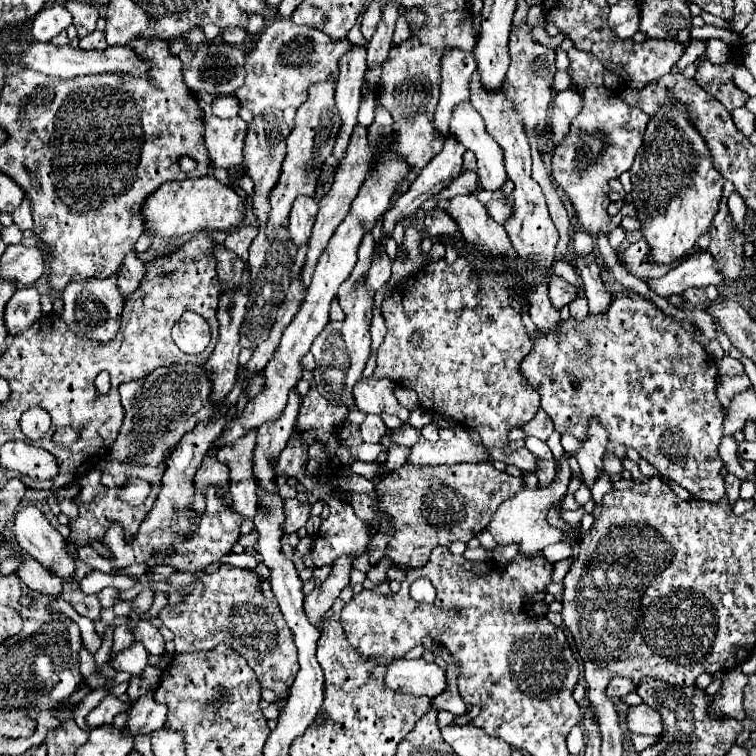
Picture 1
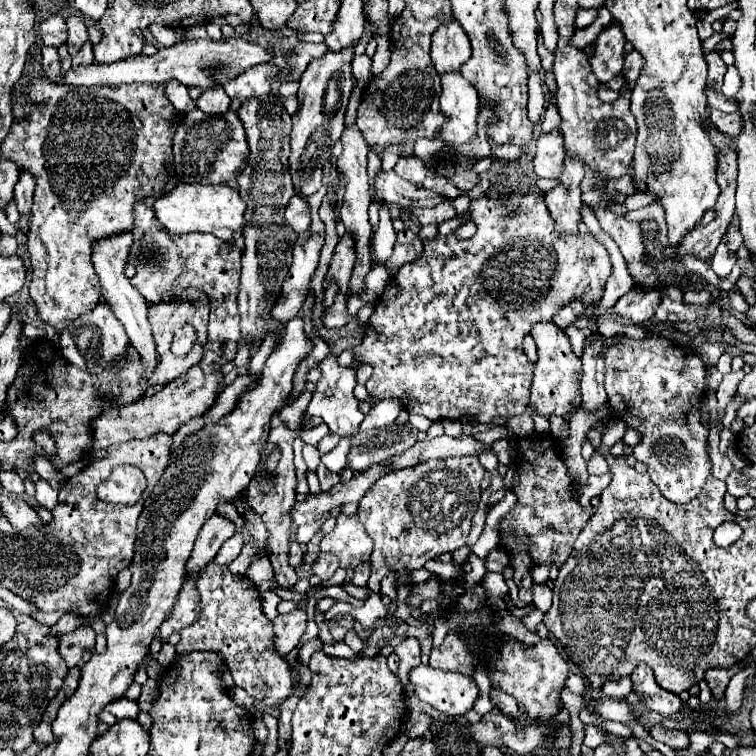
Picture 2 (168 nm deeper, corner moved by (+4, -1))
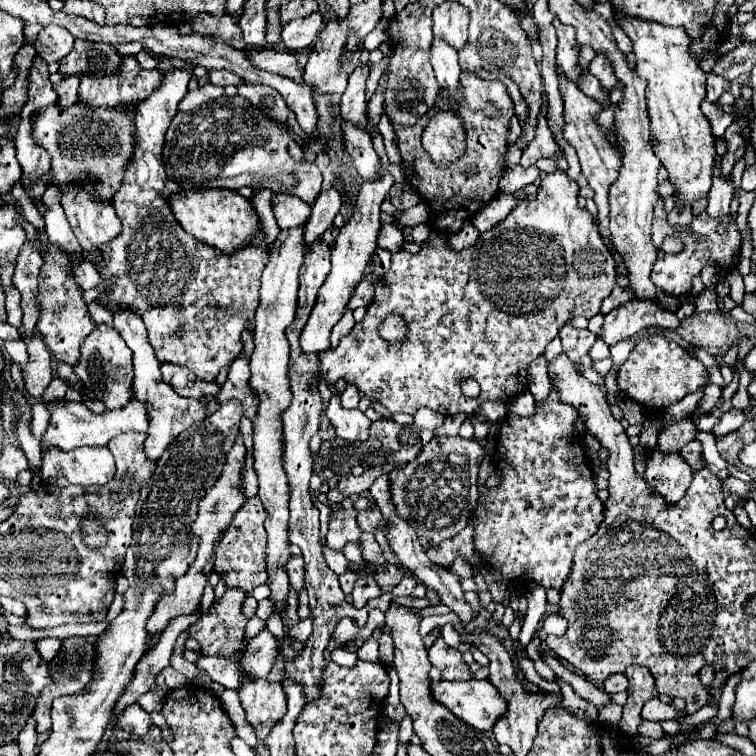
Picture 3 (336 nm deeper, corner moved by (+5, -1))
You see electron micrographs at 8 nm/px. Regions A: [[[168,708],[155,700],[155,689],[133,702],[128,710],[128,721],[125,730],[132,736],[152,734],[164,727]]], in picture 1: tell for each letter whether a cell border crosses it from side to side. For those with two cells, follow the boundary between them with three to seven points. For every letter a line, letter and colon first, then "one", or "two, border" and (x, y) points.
A: one

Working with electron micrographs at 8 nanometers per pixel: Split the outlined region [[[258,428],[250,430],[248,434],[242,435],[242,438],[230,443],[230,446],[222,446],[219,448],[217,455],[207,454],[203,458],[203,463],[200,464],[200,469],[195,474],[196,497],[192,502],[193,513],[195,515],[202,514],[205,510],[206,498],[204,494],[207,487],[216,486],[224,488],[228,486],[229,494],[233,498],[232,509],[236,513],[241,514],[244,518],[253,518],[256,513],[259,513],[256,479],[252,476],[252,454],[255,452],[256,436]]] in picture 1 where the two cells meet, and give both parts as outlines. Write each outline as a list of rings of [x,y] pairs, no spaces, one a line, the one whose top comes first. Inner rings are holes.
[[[258,428],[250,430],[242,438],[219,448],[218,461],[227,464],[230,472],[229,494],[233,498],[232,509],[244,518],[259,513],[256,479],[252,476],[252,454],[255,452]]]
[[[207,454],[203,458],[203,463],[200,464],[200,469],[195,474],[195,488],[196,497],[192,502],[193,513],[195,515],[202,514],[205,510],[206,498],[204,494],[207,487],[216,486],[217,488],[224,488],[230,484],[230,472],[228,472],[227,464],[218,461],[217,455]]]

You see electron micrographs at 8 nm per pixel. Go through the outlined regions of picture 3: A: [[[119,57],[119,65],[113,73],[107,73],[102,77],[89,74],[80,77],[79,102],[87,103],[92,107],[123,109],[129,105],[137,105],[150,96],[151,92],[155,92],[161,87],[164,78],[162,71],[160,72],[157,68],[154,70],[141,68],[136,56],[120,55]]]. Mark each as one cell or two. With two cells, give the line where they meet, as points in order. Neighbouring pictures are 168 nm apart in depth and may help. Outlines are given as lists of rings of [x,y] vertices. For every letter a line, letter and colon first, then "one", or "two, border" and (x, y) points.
A: one

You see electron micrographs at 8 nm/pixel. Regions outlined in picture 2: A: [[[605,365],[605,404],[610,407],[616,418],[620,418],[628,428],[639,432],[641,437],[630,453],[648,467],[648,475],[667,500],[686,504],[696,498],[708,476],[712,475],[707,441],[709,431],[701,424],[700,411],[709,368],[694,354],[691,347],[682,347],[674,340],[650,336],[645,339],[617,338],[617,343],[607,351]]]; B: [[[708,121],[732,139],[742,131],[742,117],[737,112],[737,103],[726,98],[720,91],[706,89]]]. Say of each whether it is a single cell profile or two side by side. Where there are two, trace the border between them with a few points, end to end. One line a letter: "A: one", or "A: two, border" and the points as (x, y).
A: one
B: two, border (709, 112), (712, 108), (726, 112), (736, 112)

